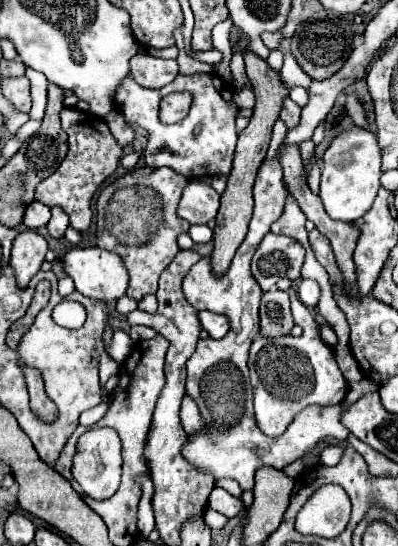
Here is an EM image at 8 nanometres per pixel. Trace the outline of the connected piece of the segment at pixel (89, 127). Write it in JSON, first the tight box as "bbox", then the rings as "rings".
{"bbox":[36,108,124,232],"rings":[[[64,108],[60,112],[62,130],[68,134],[68,154],[58,170],[42,180],[36,188],[36,200],[46,206],[58,206],[70,216],[70,226],[78,232],[86,232],[92,224],[92,198],[100,184],[114,174],[120,158],[124,156],[122,146],[112,138],[108,126],[100,116],[92,112],[80,112],[76,108]]]}

